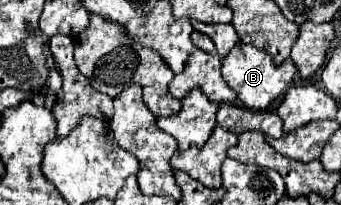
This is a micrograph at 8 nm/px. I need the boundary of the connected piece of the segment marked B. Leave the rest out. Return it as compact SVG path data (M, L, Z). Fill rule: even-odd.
M237 44L227 58L223 58L223 80L231 86L239 100L251 110L265 110L273 100L277 100L291 84L297 68L293 60L285 60L283 64L275 64L267 52L253 48L251 44Z

